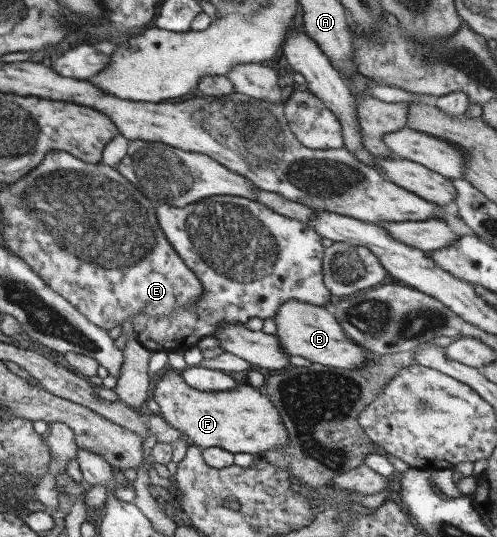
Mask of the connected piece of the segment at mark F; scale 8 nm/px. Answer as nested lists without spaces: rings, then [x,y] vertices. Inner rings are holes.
[[[168,371],[155,384],[153,399],[161,418],[200,449],[220,447],[230,453],[254,455],[270,449],[276,451],[288,443],[272,402],[260,388],[249,384],[224,391],[196,391],[180,375]]]

